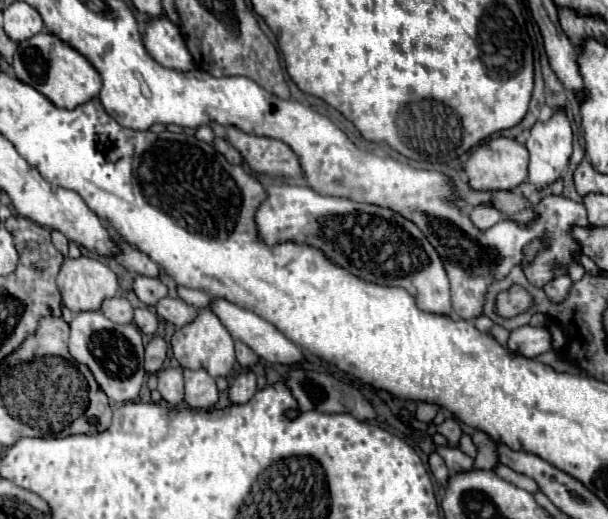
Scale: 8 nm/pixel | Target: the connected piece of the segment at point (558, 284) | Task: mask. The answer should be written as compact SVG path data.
M558 274L558 276L554 276L554 278L544 286L544 292L548 294L550 300L560 302L560 300L564 300L564 298L568 296L570 286L572 286L572 280L570 280L566 274Z

